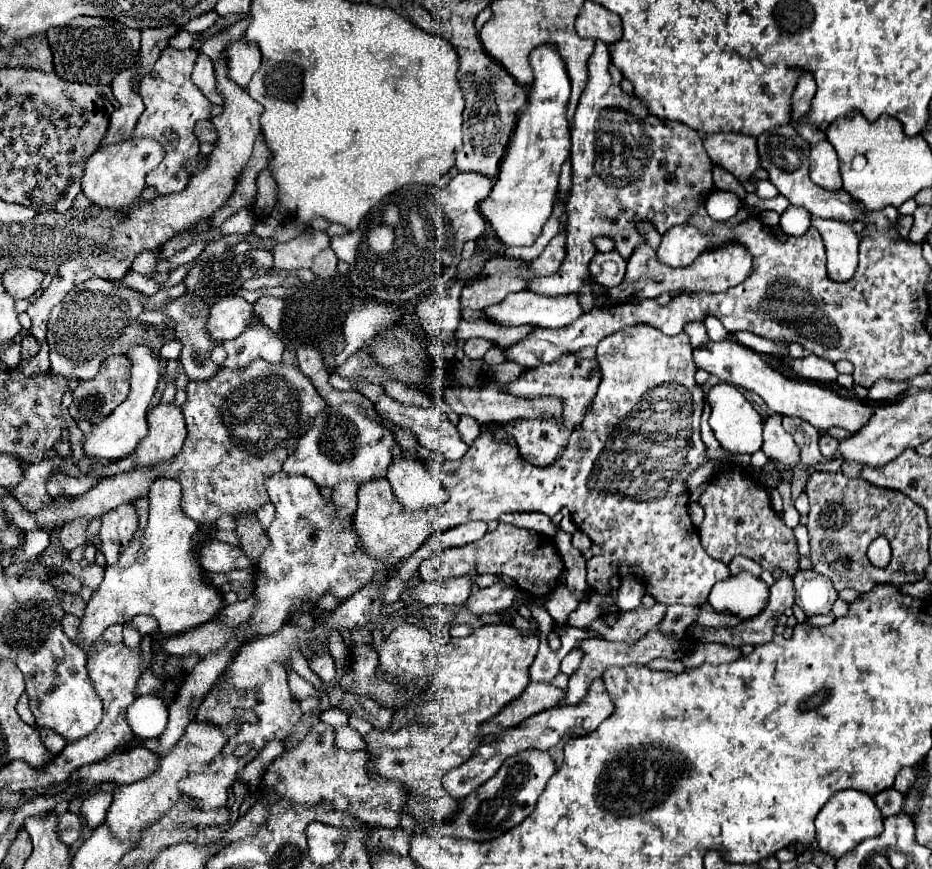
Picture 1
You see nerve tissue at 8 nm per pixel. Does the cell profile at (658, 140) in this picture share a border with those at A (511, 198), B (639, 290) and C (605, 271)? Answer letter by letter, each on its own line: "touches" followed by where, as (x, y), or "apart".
A: touches (571, 141)
B: touches (635, 250)
C: touches (589, 268)

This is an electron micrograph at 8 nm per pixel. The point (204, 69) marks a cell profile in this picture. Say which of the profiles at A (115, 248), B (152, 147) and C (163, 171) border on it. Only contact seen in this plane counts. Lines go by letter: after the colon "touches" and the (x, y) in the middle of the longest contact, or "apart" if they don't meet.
A: touches (215, 83)
B: apart
C: touches (197, 85)

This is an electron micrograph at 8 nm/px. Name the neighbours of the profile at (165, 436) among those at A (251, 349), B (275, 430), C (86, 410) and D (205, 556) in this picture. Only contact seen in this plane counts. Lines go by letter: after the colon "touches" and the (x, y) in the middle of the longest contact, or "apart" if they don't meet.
A: apart
B: touches (157, 464)
C: apart
D: apart

